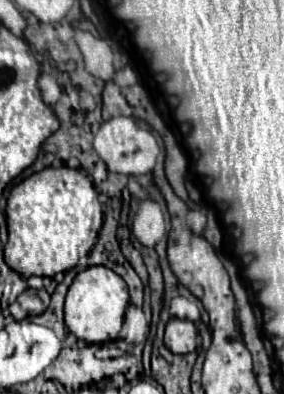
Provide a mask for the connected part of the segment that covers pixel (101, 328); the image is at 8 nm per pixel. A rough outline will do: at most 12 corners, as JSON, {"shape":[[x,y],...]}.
{"shape":[[103,265],[73,279],[65,325],[87,343],[115,341],[127,285]]}

